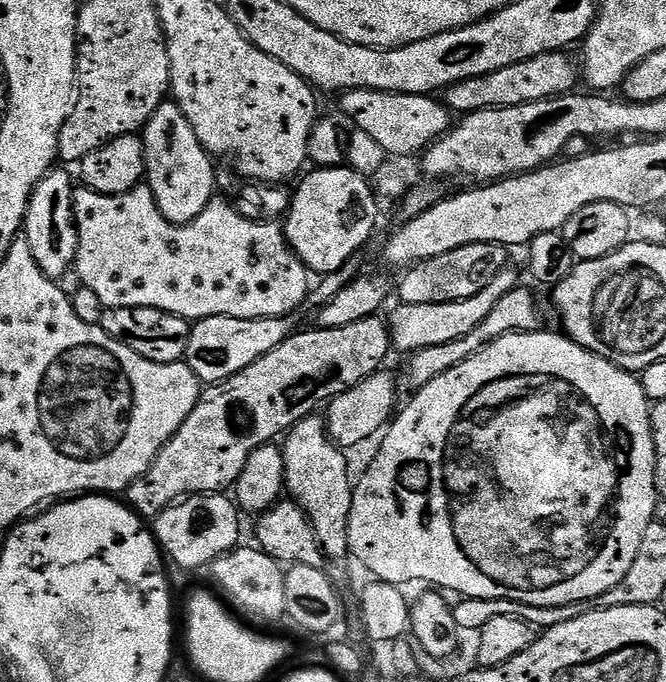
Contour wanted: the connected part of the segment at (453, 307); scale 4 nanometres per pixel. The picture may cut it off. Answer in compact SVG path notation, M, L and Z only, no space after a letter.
M509 266L486 286L486 290L478 290L474 298L465 300L451 300L450 302L438 302L437 304L401 304L395 305L392 316L390 315L390 331L392 334L392 347L398 353L411 354L418 350L426 350L426 346L442 346L442 342L454 342L458 338L466 338L472 330L482 322L486 322L486 316L490 314L498 302L510 290L518 287L515 267Z

